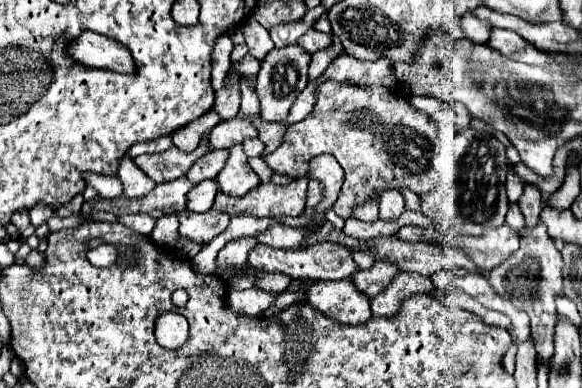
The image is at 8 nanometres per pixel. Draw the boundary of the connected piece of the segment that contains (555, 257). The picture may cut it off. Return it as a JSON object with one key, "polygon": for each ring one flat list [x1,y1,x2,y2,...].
{"polygon":[[537,222,533,228,521,228,521,246,497,268,491,270,489,282,497,294,511,300,517,308,525,310,531,318,531,336,537,340,537,350,541,360,549,360,551,356,551,338,553,338,553,324,557,320,555,310,555,296,563,294,563,278,561,278,561,254,557,252,553,240,547,234,543,222]]}

